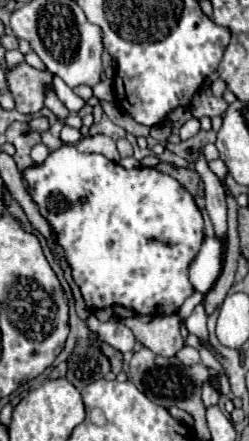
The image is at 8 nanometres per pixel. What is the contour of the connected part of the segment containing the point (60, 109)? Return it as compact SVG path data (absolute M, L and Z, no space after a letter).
M46 86L46 100L44 100L44 104L46 104L58 118L66 118L66 116L70 114L68 108L58 100L58 96L56 96L56 92L54 92L52 86Z

